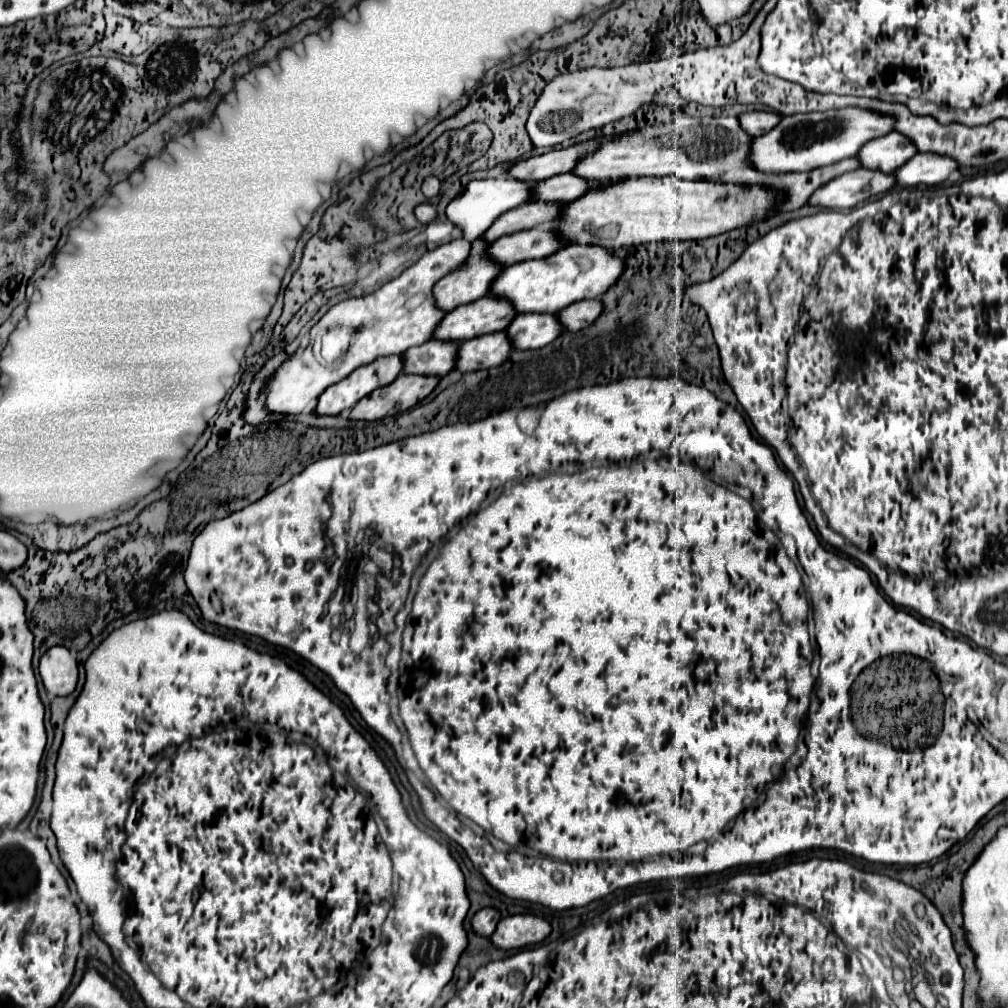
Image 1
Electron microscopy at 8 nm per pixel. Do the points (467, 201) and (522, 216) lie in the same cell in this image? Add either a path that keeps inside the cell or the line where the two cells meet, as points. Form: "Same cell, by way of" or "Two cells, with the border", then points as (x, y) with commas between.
Two cells, with the border (482, 237), (482, 234), (502, 214), (532, 201)

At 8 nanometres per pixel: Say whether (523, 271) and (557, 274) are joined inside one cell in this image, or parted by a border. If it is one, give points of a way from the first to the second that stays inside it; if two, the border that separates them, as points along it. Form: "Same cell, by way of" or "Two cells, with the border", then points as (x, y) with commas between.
Same cell, by way of (526, 281)

